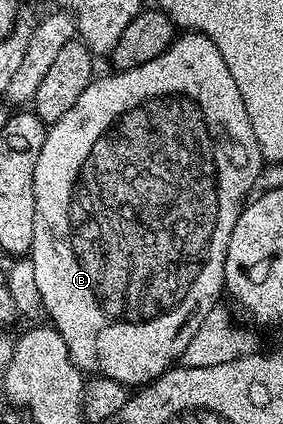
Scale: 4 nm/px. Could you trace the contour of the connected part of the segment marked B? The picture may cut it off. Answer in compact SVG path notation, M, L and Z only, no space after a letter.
M196 31L182 32L169 46L169 49L163 51L163 55L151 59L151 63L143 63L134 69L122 69L112 75L114 77L98 76L90 81L87 91L83 91L83 95L79 95L79 99L75 99L75 107L71 107L71 111L67 111L67 115L63 115L63 119L59 119L55 124L48 126L43 151L39 151L39 163L35 163L35 175L33 176L35 235L33 236L31 260L35 267L35 284L39 287L39 295L41 296L40 308L49 312L50 319L48 318L48 320L51 322L52 328L57 330L57 334L61 336L63 343L67 343L67 351L74 363L77 364L78 369L86 375L100 375L107 379L115 379L126 387L144 387L150 381L154 381L161 376L165 370L174 368L180 362L183 351L187 351L187 343L191 343L191 338L195 335L195 331L199 331L203 319L207 319L207 315L220 302L217 300L220 299L221 293L223 297L227 243L231 239L231 231L235 231L235 223L239 219L241 210L245 208L251 194L254 192L252 189L256 187L257 180L258 183L262 180L263 158L247 110L243 105L243 98L239 95L239 89L235 85L235 80L231 77L231 72L227 71L227 63L223 59L223 55L219 55L219 47L215 47L215 43L211 43L211 39L207 35Z

